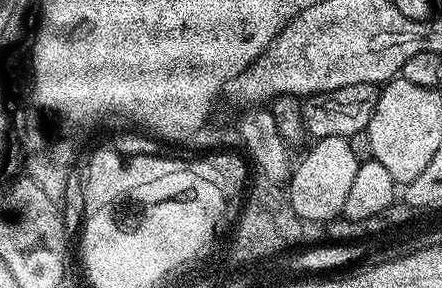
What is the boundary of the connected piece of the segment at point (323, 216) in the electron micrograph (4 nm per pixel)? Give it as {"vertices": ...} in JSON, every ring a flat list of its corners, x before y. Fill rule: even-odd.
{"vertices":[[324,136,313,143,314,147,299,162,297,159,288,183,288,206,296,217,330,224,342,214,344,200,352,189,360,161,360,155,354,151,354,144,344,136]]}

